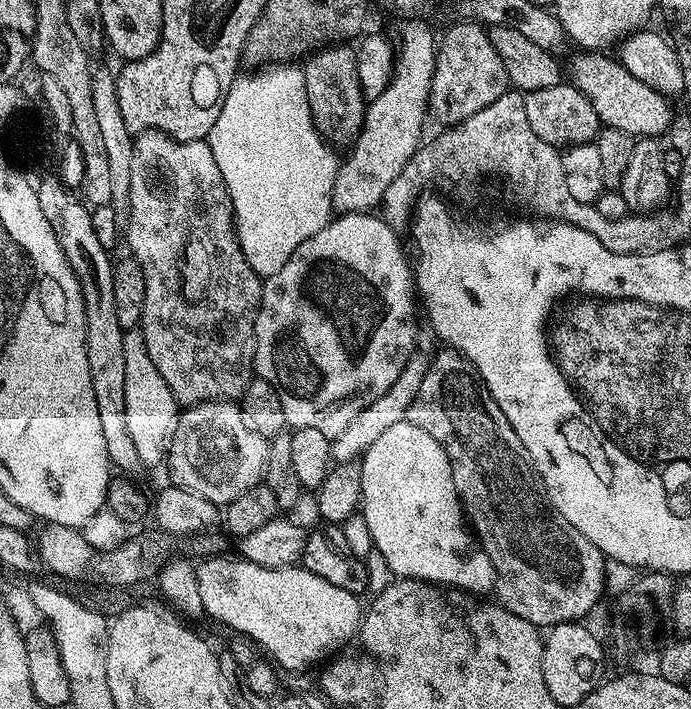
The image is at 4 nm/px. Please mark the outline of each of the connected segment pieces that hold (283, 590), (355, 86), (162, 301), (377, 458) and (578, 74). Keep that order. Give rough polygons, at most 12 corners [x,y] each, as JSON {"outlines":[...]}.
{"outlines":[[[303,566],[196,568],[207,615],[285,673],[354,640],[355,593]],[[341,42],[302,64],[314,126],[333,146],[364,125],[355,47]],[[134,139],[139,322],[181,406],[254,379],[262,277],[207,139]],[[408,419],[364,453],[360,515],[395,577],[491,593],[450,458]],[[584,52],[570,82],[601,125],[660,138],[673,101],[619,59]]]}

